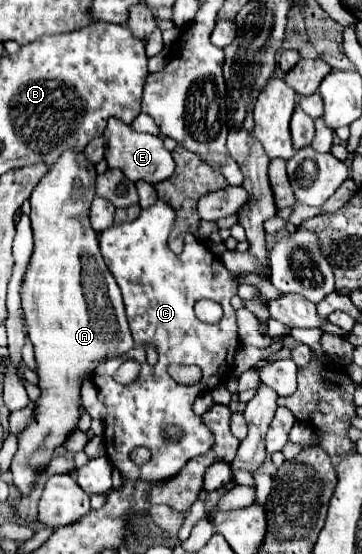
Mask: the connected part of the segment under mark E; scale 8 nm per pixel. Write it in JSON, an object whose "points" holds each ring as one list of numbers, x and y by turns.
{"points":[[110,118,108,126,104,130,104,140,106,140,106,162,108,162,108,166,122,170,124,176,132,182,146,180,150,184,156,184,156,182,164,182,174,172,172,154,164,148,164,142,160,136,136,132,128,124,124,124,122,120]]}

